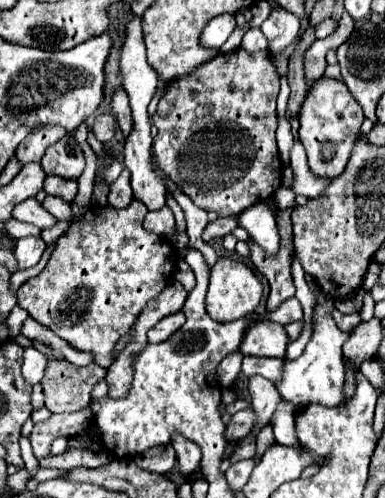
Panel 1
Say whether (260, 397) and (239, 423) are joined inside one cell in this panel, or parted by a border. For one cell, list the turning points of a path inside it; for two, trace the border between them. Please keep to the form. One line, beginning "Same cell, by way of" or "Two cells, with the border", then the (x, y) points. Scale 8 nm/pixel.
Two cells, with the border (248, 435), (251, 432), (251, 429), (253, 428), (253, 425), (255, 425), (256, 421), (255, 410), (251, 407)

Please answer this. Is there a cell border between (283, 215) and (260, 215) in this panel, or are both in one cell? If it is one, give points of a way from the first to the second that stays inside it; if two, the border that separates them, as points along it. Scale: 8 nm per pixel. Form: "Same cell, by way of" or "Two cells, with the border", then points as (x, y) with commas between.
Two cells, with the border (280, 243), (280, 231), (277, 227), (276, 216), (273, 215), (271, 208), (265, 202)

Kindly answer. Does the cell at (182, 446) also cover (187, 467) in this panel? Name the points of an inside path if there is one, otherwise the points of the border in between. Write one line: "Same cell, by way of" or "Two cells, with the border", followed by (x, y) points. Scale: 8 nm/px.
Same cell, by way of (185, 457)

